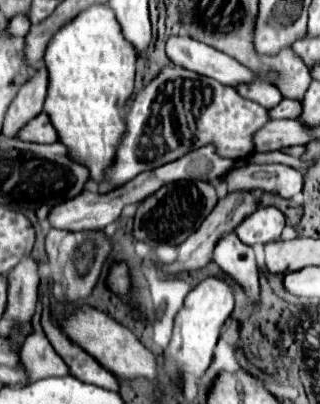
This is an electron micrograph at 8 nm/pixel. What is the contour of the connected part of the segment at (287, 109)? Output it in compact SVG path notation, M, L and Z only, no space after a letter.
M285 98L279 106L271 108L269 114L271 114L271 118L291 118L291 120L297 120L297 116L301 116L301 106L303 106L303 102Z

